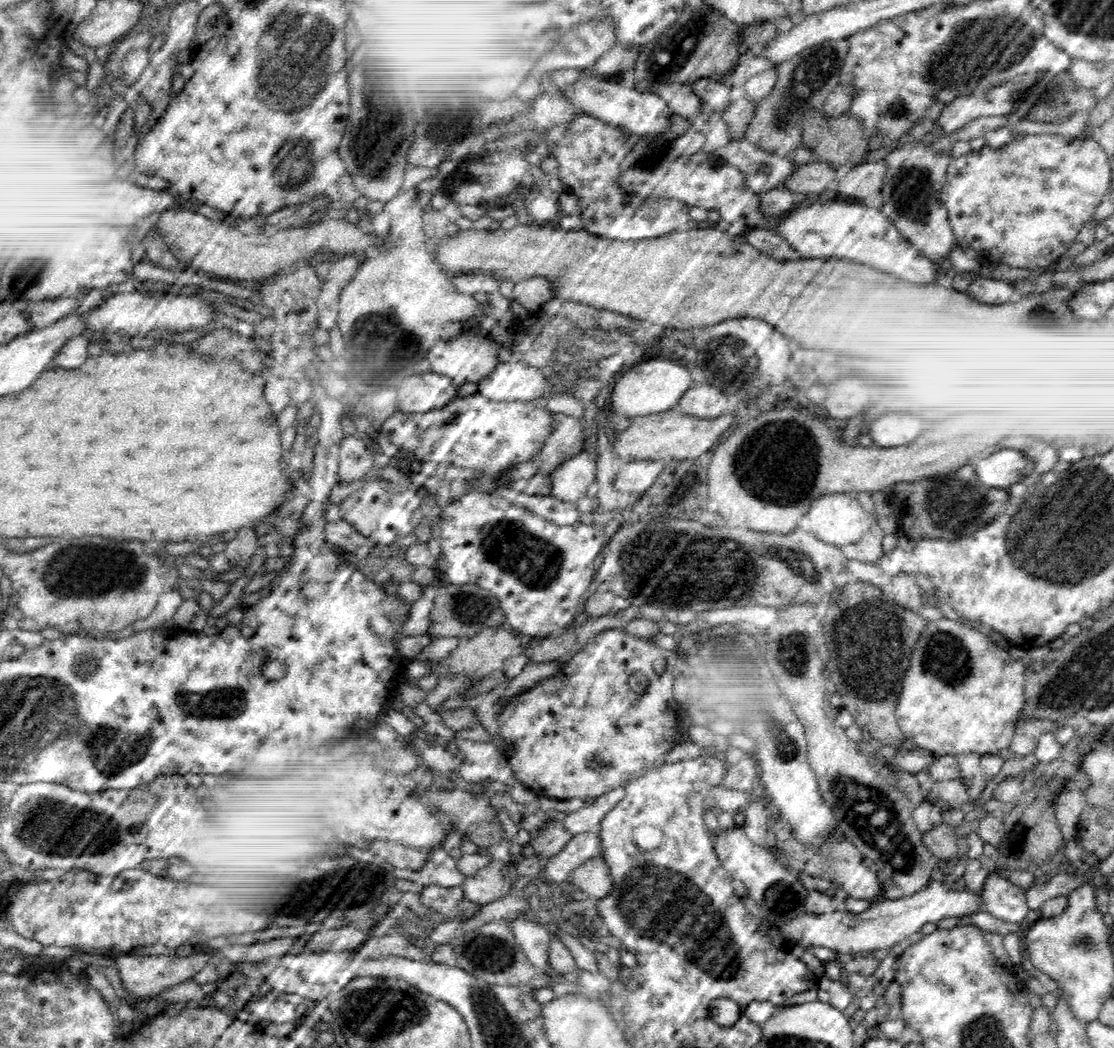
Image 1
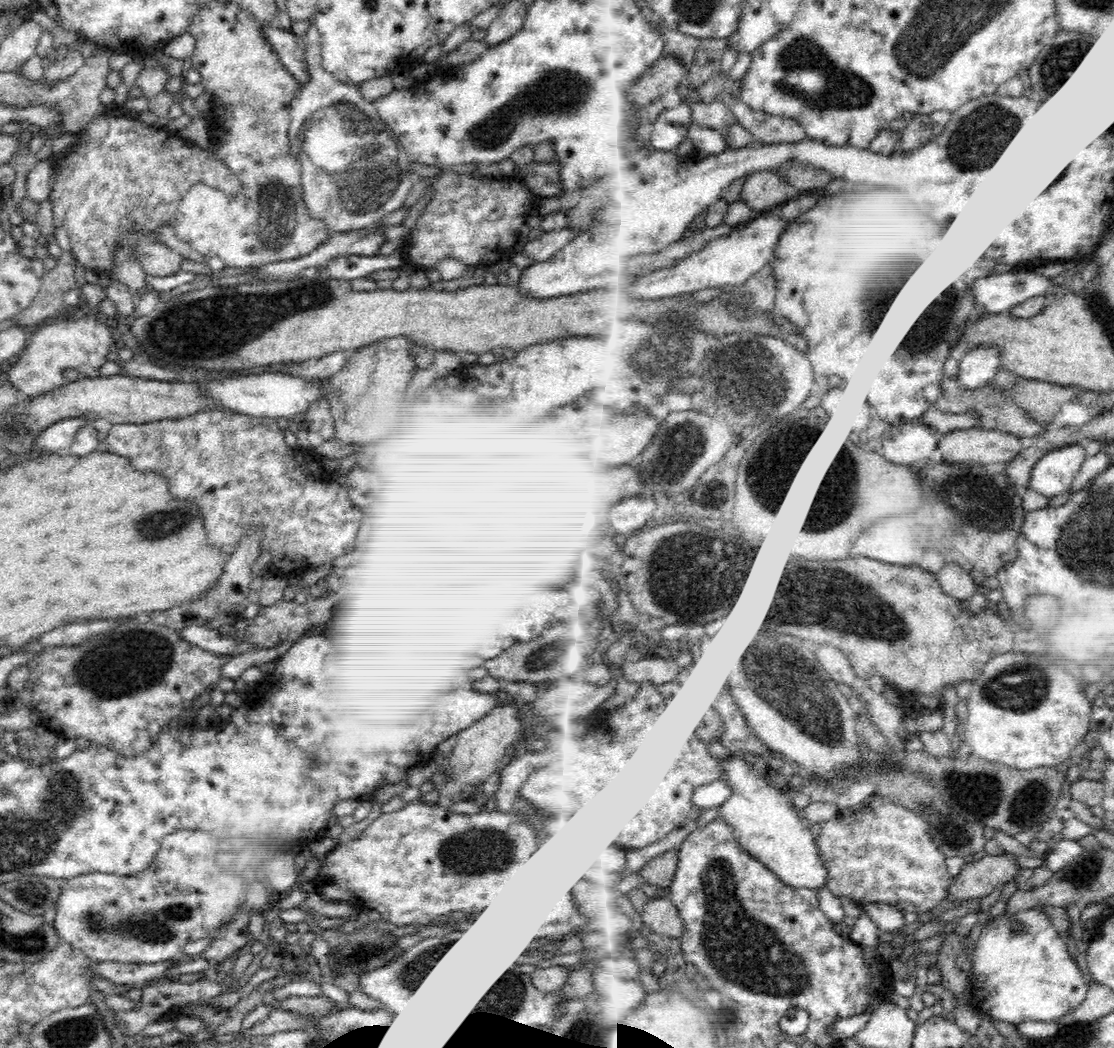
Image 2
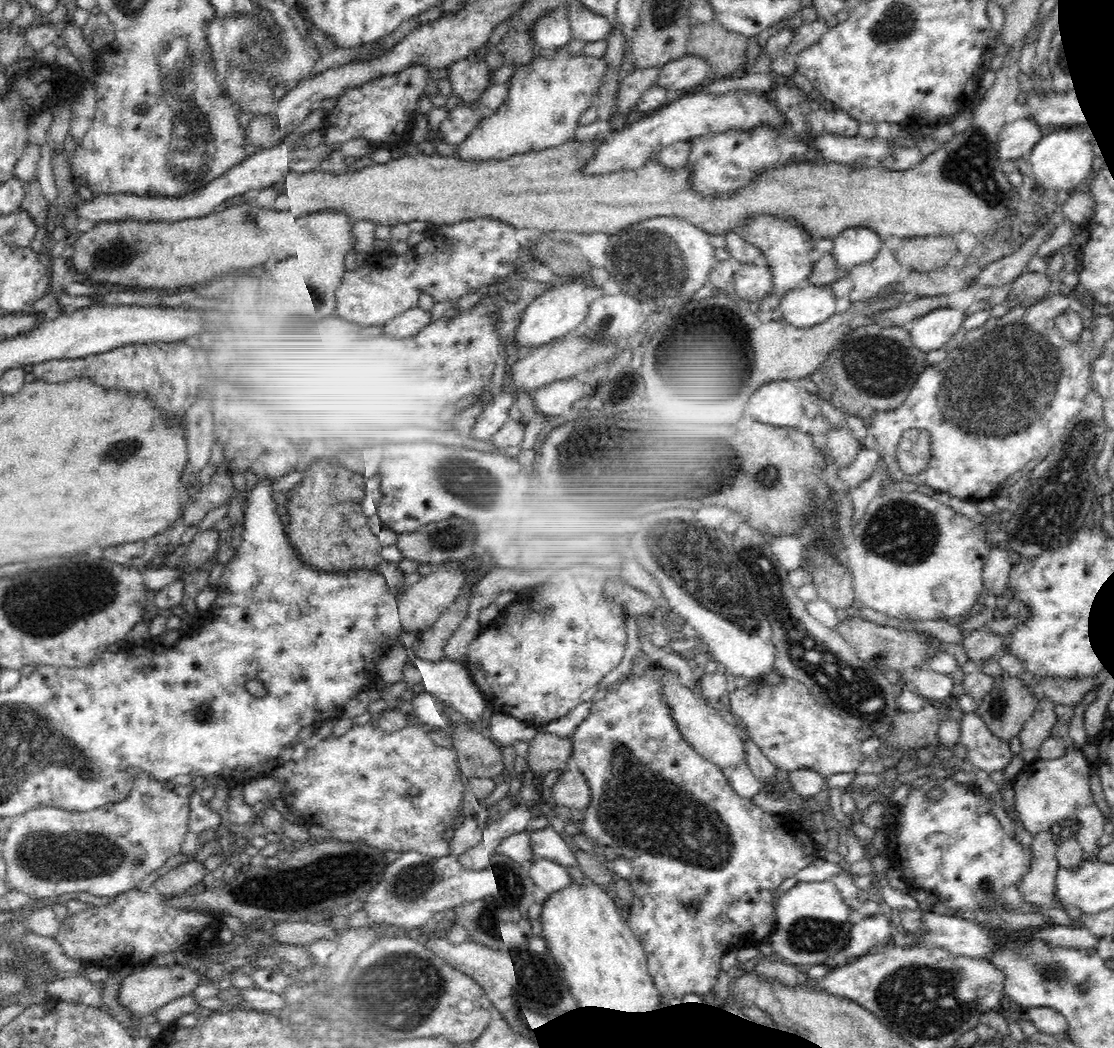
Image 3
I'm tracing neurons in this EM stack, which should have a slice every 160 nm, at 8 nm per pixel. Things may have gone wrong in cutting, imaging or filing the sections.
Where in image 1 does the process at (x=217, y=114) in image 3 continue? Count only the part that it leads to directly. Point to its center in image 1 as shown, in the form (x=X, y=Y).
(x=254, y=131)

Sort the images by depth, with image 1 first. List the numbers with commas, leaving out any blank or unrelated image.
1, 3, 2

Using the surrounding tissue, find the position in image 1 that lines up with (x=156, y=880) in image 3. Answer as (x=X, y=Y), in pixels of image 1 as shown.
(x=154, y=871)

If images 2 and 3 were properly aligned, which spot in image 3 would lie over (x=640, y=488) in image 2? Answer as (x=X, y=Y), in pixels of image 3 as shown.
(x=554, y=381)

